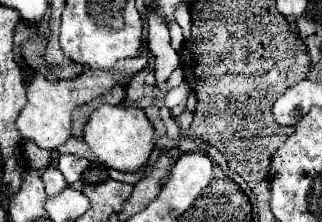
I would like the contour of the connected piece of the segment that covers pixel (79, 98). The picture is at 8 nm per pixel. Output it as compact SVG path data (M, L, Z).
M141 51L141 57L135 59L123 59L119 61L111 71L95 71L89 69L81 73L77 79L59 79L49 81L43 75L33 75L33 79L27 85L27 105L17 117L17 129L21 131L21 137L27 141L37 143L41 149L57 149L71 137L71 113L75 107L95 99L101 93L107 93L113 85L127 85L135 73L139 73L149 59L149 51Z

